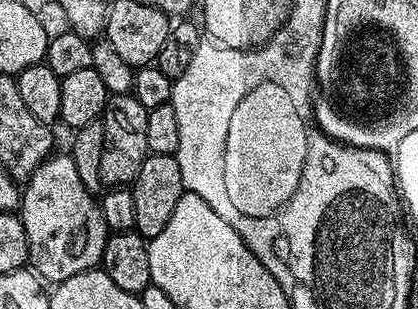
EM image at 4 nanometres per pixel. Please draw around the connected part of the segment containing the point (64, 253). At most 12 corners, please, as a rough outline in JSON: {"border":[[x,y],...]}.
{"border":[[71,155],[26,180],[27,259],[54,286],[100,267],[109,229]]}

